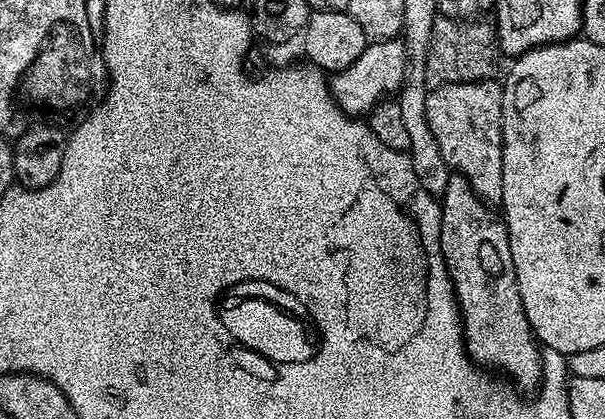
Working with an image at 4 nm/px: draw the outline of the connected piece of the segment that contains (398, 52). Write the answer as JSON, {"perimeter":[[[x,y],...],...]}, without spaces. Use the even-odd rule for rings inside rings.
{"perimeter":[[[400,38],[382,39],[370,42],[347,65],[347,69],[336,72],[331,79],[331,94],[337,106],[346,115],[354,117],[368,116],[371,110],[382,100],[396,96],[404,85],[405,67],[408,65],[405,44]]]}

